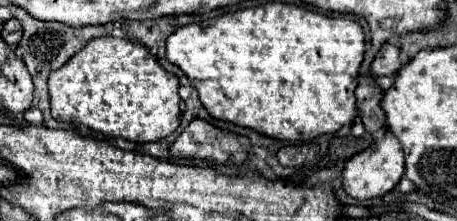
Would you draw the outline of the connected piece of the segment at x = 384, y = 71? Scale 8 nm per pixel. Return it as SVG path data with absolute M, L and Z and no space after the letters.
M386 42L372 62L372 76L376 76L376 78L378 76L394 76L400 68L402 68L400 48L396 44Z

